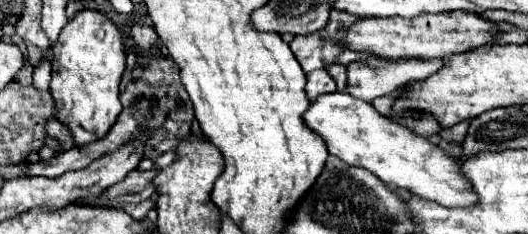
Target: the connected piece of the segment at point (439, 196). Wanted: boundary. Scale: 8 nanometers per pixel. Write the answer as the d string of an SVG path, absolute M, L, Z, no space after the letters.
M337 91L321 95L309 105L303 119L309 129L323 137L331 155L343 159L347 165L365 167L393 189L407 189L409 193L443 207L477 205L473 185L461 175L461 157L441 151L433 141L401 127L389 117L383 117L373 105L351 97L349 93Z

